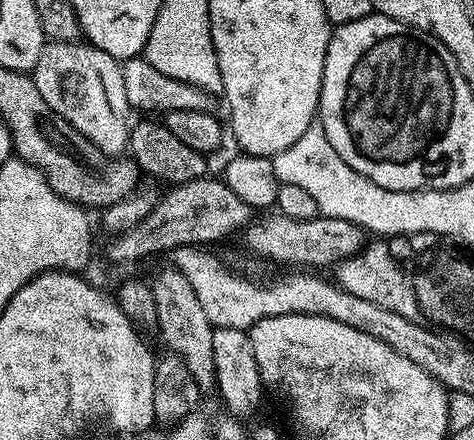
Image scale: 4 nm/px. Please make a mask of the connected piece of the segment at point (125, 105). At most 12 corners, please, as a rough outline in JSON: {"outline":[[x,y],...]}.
{"outline":[[52,40],[32,79],[44,102],[105,156],[127,151],[122,64]]}

